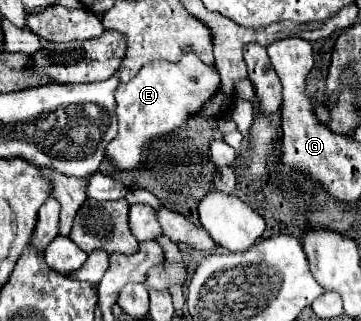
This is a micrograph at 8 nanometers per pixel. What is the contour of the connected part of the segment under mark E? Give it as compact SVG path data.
M188 52L180 62L154 62L146 64L138 76L130 82L122 82L116 90L116 116L118 116L118 136L106 148L106 156L120 168L132 170L140 164L140 154L146 142L170 134L180 128L188 116L196 114L200 106L210 100L210 96L220 88L220 76L214 66L206 66Z

